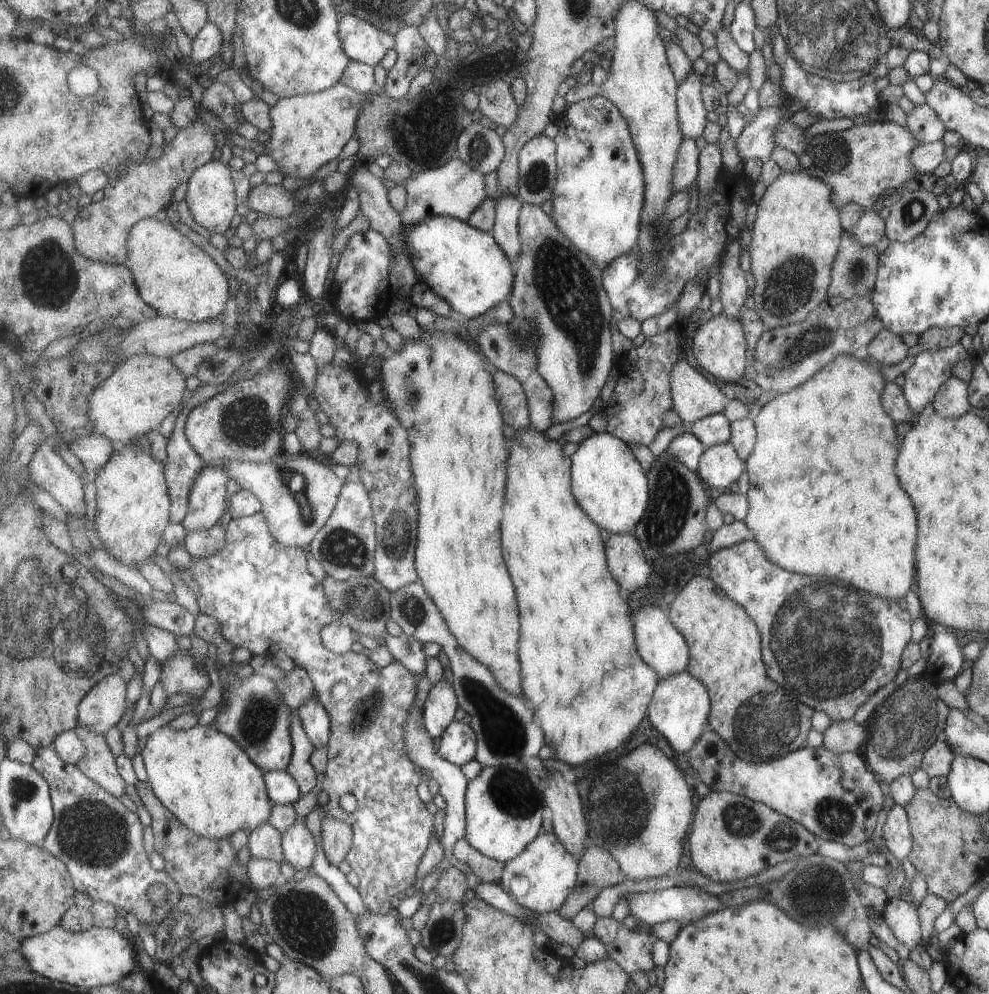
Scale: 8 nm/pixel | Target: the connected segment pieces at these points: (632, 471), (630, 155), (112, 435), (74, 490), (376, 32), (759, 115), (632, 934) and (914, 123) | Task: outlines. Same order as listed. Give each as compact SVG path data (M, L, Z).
M609 432L583 440L572 457L572 492L589 516L609 534L629 533L647 512L651 498L648 471L637 460L631 444Z
M596 95L567 105L565 111L554 116L559 127L554 137L558 146L558 179L552 194L553 217L569 240L588 254L603 270L619 257L639 248L640 220L644 212L646 180L644 166L633 135L619 107L611 99Z
M149 353L131 355L116 368L105 383L94 389L90 399L90 417L96 426L97 434L105 435L114 442L130 441L161 426L161 422L183 402L186 390L187 376L171 357Z
M47 440L38 444L28 468L32 482L52 494L67 514L85 519L89 509L85 505L83 484Z
M355 15L340 19L339 36L352 61L375 66L396 45L396 38Z
M783 104L772 107L761 107L756 112L755 119L744 126L741 136L735 142L737 154L742 162L749 159L768 159L774 147L772 139L774 128L784 121L783 115L792 114L785 110Z
M598 917L595 936L608 948L608 956L621 965L629 975L649 972L657 965L654 961L654 942L658 939L649 933L647 923L638 922L639 928L629 930L612 917Z
M927 103L915 105L905 117L906 129L916 138L918 143L932 143L941 140L945 131L944 124L929 108Z

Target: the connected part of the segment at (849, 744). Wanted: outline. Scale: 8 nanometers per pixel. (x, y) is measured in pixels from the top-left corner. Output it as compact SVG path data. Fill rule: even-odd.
M852 718L848 721L831 721L829 727L822 732L822 739L822 747L829 752L858 752L867 740L867 730Z

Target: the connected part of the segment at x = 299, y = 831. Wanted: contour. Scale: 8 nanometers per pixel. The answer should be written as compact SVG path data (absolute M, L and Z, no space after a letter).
M295 825L282 840L284 846L284 855L286 860L297 870L309 868L312 870L312 864L316 860L317 841L311 836L305 825Z

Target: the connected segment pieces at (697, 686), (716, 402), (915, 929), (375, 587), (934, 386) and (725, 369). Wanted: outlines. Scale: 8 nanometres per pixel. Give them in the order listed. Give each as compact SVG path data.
M685 670L673 677L659 681L647 716L663 732L669 744L677 752L687 754L708 729L711 712L712 698L708 686Z
M680 360L672 372L674 410L682 423L693 424L702 418L721 413L730 401L721 388L709 382L687 360Z
M898 899L887 900L881 917L891 930L895 940L909 949L921 944L923 936L920 932L918 914L910 902Z
M326 574L322 581L325 594L331 603L332 609L342 615L342 620L357 633L389 638L387 622L392 620L392 592L379 582L375 576L367 578L353 578L338 581L335 577Z
M959 342L944 349L927 349L917 354L913 365L902 374L904 385L901 386L902 395L915 416L924 406L932 404L935 394L951 378L951 366L967 355Z
M724 310L712 316L704 324L700 324L692 338L692 346L698 364L713 377L735 383L743 376L741 372L746 368L747 346L745 346L745 336L741 332L741 322L731 315L726 315Z

